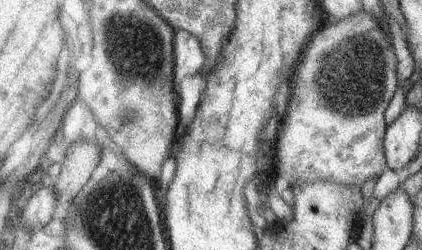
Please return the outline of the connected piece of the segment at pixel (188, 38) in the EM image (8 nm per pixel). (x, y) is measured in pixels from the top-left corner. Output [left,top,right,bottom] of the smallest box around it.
[174,29,207,90]

